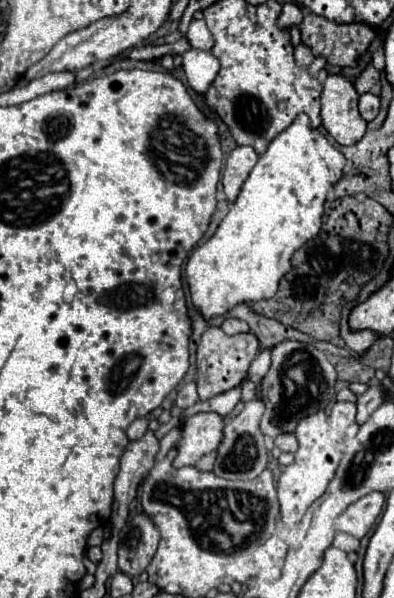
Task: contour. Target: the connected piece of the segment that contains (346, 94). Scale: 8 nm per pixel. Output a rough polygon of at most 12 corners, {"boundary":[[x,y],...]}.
{"boundary":[[329,75],[321,123],[339,145],[367,131],[357,91],[343,75]]}

